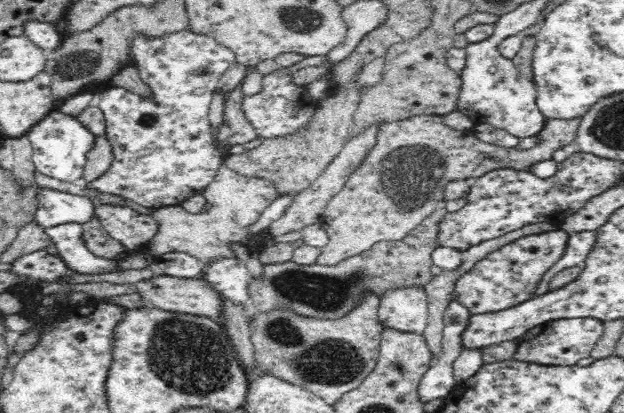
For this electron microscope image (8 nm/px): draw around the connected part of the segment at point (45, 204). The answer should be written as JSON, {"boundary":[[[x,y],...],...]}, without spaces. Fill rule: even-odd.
{"boundary":[[[47,185],[37,191],[37,209],[34,219],[45,227],[77,223],[84,225],[95,214],[95,206],[87,197],[55,191]]]}

